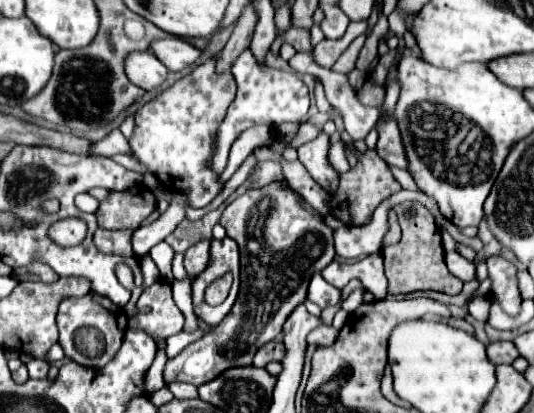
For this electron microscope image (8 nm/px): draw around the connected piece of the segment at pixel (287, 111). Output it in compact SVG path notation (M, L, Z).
M245 50L239 54L239 58L233 62L231 72L237 80L237 98L229 106L227 118L223 120L219 128L217 138L217 152L213 156L213 170L223 172L227 166L227 154L235 138L251 128L251 122L265 122L277 128L281 122L301 122L309 110L309 90L303 84L303 80L295 72L283 72L269 66L259 66L255 56L251 56L251 50Z

